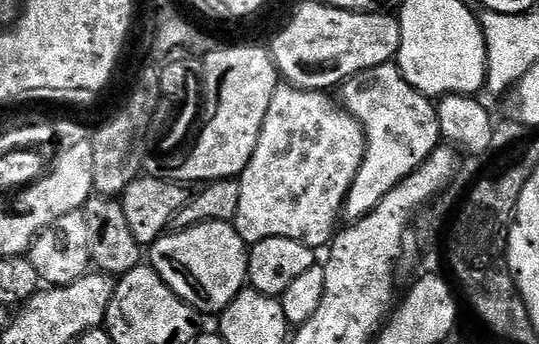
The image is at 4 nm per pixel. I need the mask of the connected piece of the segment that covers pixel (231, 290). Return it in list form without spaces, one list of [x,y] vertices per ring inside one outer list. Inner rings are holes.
[[[205,222],[199,226],[193,226],[187,230],[177,232],[167,232],[149,247],[148,262],[153,266],[154,271],[193,309],[197,310],[199,315],[214,314],[221,315],[222,310],[247,285],[246,277],[246,255],[248,253],[248,243],[234,231],[230,222]]]

